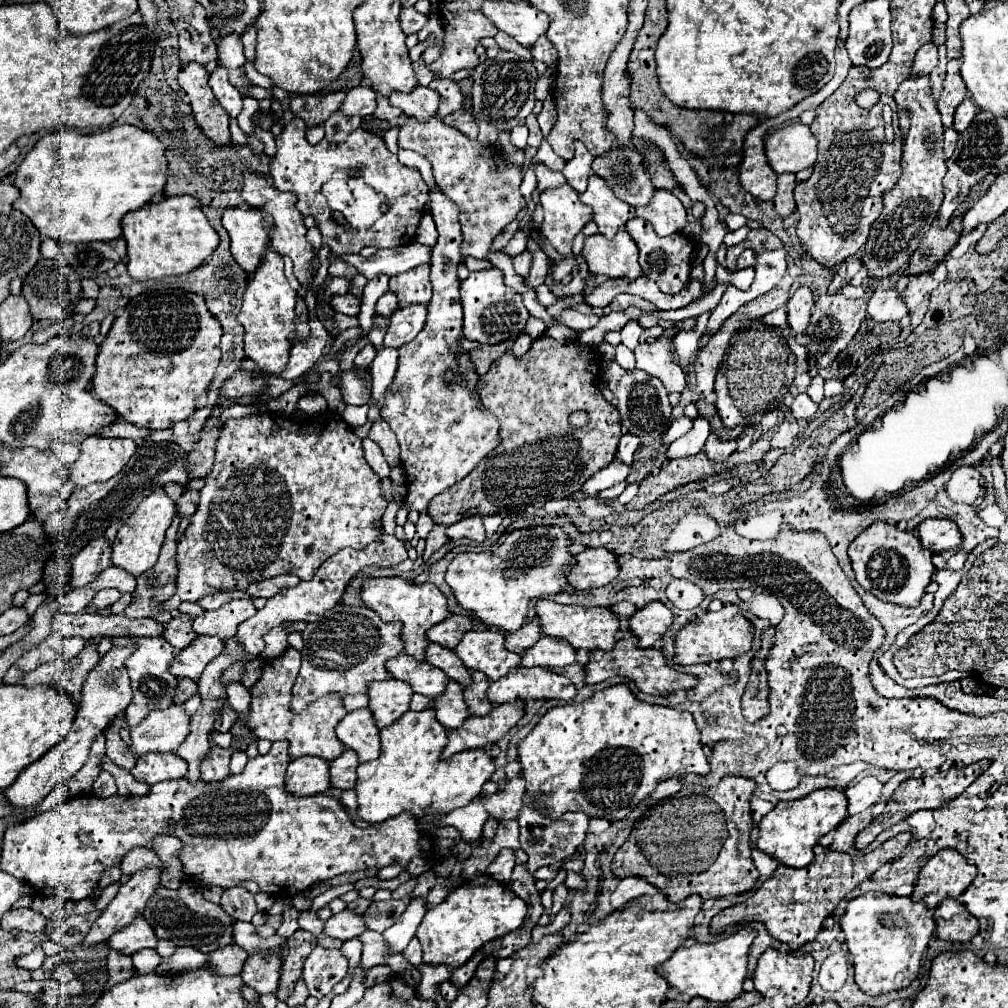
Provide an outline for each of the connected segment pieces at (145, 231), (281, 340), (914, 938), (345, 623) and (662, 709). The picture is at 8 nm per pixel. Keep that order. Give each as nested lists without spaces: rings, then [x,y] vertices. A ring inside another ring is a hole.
[[[169,196],[157,204],[145,204],[125,214],[123,238],[127,242],[127,270],[133,280],[159,280],[195,270],[219,244],[219,234],[207,222],[201,204],[193,196]]]
[[[269,246],[269,250],[265,250],[265,262],[261,262],[261,270],[257,270],[257,274],[249,274],[247,290],[243,294],[243,306],[237,316],[245,328],[245,354],[257,364],[259,370],[279,372],[287,366],[287,338],[293,330],[293,310],[295,292],[283,274],[281,256]]]
[[[867,892],[849,900],[841,918],[841,928],[845,932],[845,944],[853,956],[857,986],[865,994],[879,996],[907,988],[919,976],[921,956],[935,934],[935,920],[923,902]]]
[[[343,602],[333,610],[327,610],[321,620],[309,622],[303,630],[303,664],[293,686],[291,710],[301,712],[329,692],[357,694],[367,692],[367,686],[375,680],[389,680],[391,674],[387,672],[385,662],[403,652],[401,630],[401,624],[383,622],[379,614],[367,606],[347,606]]]
[[[615,684],[595,692],[581,704],[565,704],[547,710],[539,724],[519,742],[519,762],[529,794],[547,794],[545,800],[553,818],[567,810],[579,810],[589,818],[607,818],[609,822],[625,818],[643,798],[647,798],[661,780],[679,774],[709,774],[709,760],[699,742],[699,730],[691,712],[671,706],[653,706],[641,702],[627,684]]]

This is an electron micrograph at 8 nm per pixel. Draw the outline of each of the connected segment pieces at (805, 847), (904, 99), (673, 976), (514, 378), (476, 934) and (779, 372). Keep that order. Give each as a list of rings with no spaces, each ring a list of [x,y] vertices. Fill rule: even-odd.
[[[821,788],[805,798],[793,802],[779,802],[761,822],[759,822],[759,840],[757,848],[771,854],[781,864],[803,868],[809,866],[815,858],[813,846],[821,836],[835,830],[847,816],[847,796],[837,788]]]
[[[917,76],[907,78],[895,92],[895,100],[899,106],[911,112],[911,128],[907,132],[903,144],[903,158],[901,158],[901,176],[897,186],[883,194],[883,210],[881,218],[873,222],[873,230],[865,246],[861,248],[861,264],[867,268],[871,280],[879,282],[889,278],[897,270],[903,270],[917,248],[917,242],[925,236],[931,222],[937,218],[941,208],[943,192],[943,176],[947,172],[945,154],[943,154],[943,124],[937,110],[935,100],[929,94],[929,78]]]
[[[741,928],[733,936],[727,936],[715,944],[695,944],[691,948],[681,946],[665,964],[661,964],[661,974],[669,978],[669,984],[683,994],[701,996],[711,1002],[731,1002],[743,992],[743,982],[747,976],[749,948],[757,932],[753,928]]]
[[[549,336],[535,340],[529,352],[521,358],[515,358],[511,352],[507,352],[499,360],[495,360],[489,372],[479,378],[477,392],[485,408],[489,408],[501,424],[501,444],[497,446],[497,450],[493,450],[493,454],[485,456],[467,478],[455,482],[453,486],[449,486],[449,490],[437,494],[429,502],[429,516],[439,524],[449,526],[473,514],[517,514],[527,504],[539,508],[549,498],[567,498],[573,492],[579,492],[581,484],[589,476],[593,476],[597,470],[601,470],[615,458],[617,442],[621,438],[621,422],[617,408],[609,404],[603,396],[595,394],[593,388],[599,378],[599,368],[601,362],[591,350],[591,346],[581,344],[579,340],[557,342]],[[575,410],[585,410],[589,414],[589,426],[573,428],[569,424],[569,414]]]
[[[477,878],[459,886],[441,904],[427,910],[419,924],[417,938],[423,946],[425,964],[449,964],[453,968],[463,966],[485,942],[505,936],[519,928],[527,916],[527,904],[505,884],[493,878]]]
[[[751,322],[747,328],[739,330],[721,362],[721,370],[715,376],[715,408],[725,428],[735,426],[755,426],[761,416],[781,406],[781,394],[793,384],[795,360],[781,330],[775,326],[765,326],[761,322]]]

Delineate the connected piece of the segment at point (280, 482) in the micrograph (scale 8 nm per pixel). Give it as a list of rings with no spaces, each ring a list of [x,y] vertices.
[[[327,410],[327,414],[315,416],[315,418],[307,418],[303,422],[291,420],[291,418],[283,418],[277,416],[273,412],[261,412],[261,414],[253,414],[247,418],[237,418],[237,420],[227,420],[225,426],[221,428],[221,436],[217,440],[217,448],[215,448],[215,462],[211,472],[205,476],[205,486],[201,488],[201,500],[197,504],[197,512],[191,516],[191,522],[183,534],[183,538],[177,544],[177,578],[175,578],[175,594],[171,598],[167,598],[161,608],[163,610],[171,610],[171,608],[179,608],[181,602],[189,600],[189,602],[197,602],[207,594],[215,594],[215,592],[223,592],[223,590],[245,590],[249,584],[253,582],[263,582],[269,580],[273,576],[279,574],[297,574],[301,580],[309,580],[313,578],[313,574],[317,572],[317,568],[335,552],[339,552],[345,546],[351,548],[365,548],[369,546],[369,542],[375,542],[381,534],[381,528],[377,528],[375,524],[381,520],[383,512],[387,508],[387,498],[381,492],[381,480],[377,480],[375,472],[371,470],[371,466],[367,464],[363,450],[361,450],[361,438],[355,436],[349,428],[349,424],[337,416],[335,412]]]

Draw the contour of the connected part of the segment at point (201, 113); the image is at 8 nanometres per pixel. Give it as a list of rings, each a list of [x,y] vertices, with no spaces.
[[[189,62],[189,66],[183,66],[177,76],[179,86],[185,90],[185,94],[191,100],[189,104],[193,108],[193,114],[203,134],[219,146],[231,144],[229,116],[225,114],[225,108],[219,106],[207,80],[209,80],[209,74],[205,66],[197,66],[197,62]]]

